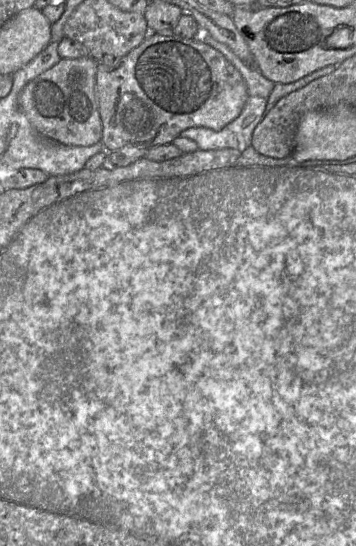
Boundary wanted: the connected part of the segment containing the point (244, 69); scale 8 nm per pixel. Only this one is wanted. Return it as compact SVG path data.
M199 27L195 39L205 42L220 51L225 58L238 69L245 81L249 96L260 96L266 99L269 97L275 83L266 79L261 74L257 69L254 57L253 65L246 65L226 45L213 40L207 34L204 34Z

